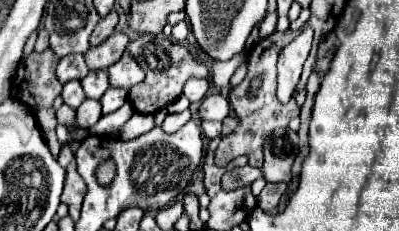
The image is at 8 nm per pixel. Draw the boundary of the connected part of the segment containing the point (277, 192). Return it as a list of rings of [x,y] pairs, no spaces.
[[[279,182],[279,184],[267,184],[267,186],[263,188],[263,192],[259,194],[259,198],[257,198],[257,206],[259,206],[261,210],[265,210],[265,212],[275,210],[277,204],[279,204],[281,194],[285,192],[285,188],[287,188],[285,182]]]

